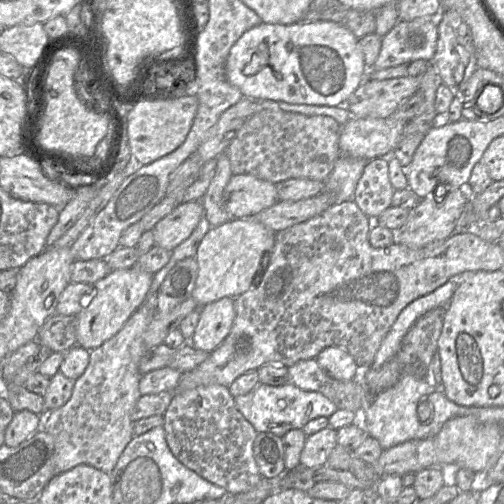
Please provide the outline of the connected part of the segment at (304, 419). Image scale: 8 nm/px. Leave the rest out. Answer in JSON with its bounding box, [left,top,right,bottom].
[235,383,338,437]

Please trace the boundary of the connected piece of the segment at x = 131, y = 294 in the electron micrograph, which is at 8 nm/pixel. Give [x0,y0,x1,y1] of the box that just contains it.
[77,267,153,350]

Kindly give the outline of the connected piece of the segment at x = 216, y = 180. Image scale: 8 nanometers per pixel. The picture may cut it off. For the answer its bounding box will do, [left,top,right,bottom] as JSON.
[201,150,232,227]

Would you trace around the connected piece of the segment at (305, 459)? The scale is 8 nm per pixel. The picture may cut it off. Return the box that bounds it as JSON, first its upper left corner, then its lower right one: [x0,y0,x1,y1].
[300,426,337,468]

